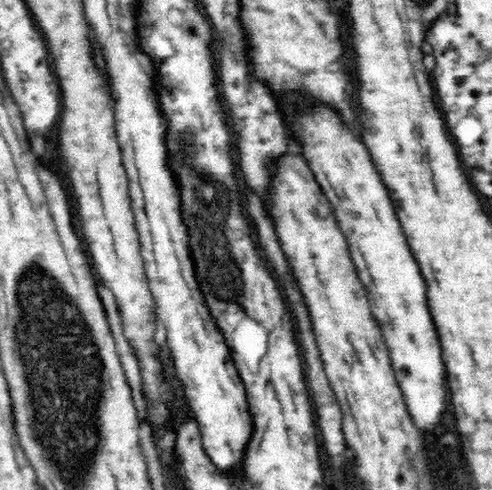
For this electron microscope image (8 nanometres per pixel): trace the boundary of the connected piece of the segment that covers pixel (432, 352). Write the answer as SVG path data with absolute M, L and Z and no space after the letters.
M308 106L296 118L296 130L302 130L296 134L304 146L304 158L312 162L310 168L347 238L351 260L379 323L406 408L417 427L432 432L446 410L447 370L439 332L428 306L427 282L412 255L387 186L380 180L378 170L368 170L366 146L338 118L338 113L328 108Z

